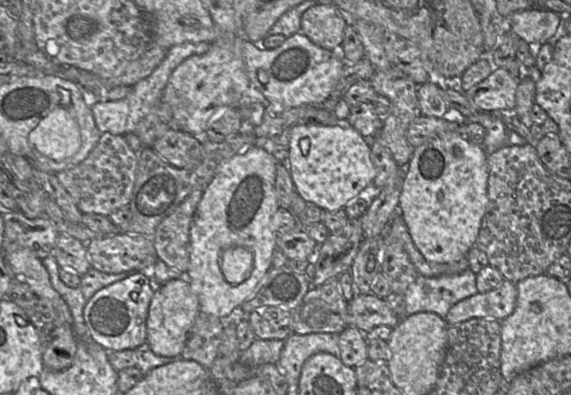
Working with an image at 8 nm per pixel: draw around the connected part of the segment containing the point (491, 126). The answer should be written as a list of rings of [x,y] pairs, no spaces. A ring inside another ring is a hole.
[[[478,112],[466,117],[466,122],[476,122],[485,129],[482,148],[487,155],[497,151],[506,143],[525,145],[527,142],[516,132],[508,131],[502,120],[488,112]]]

